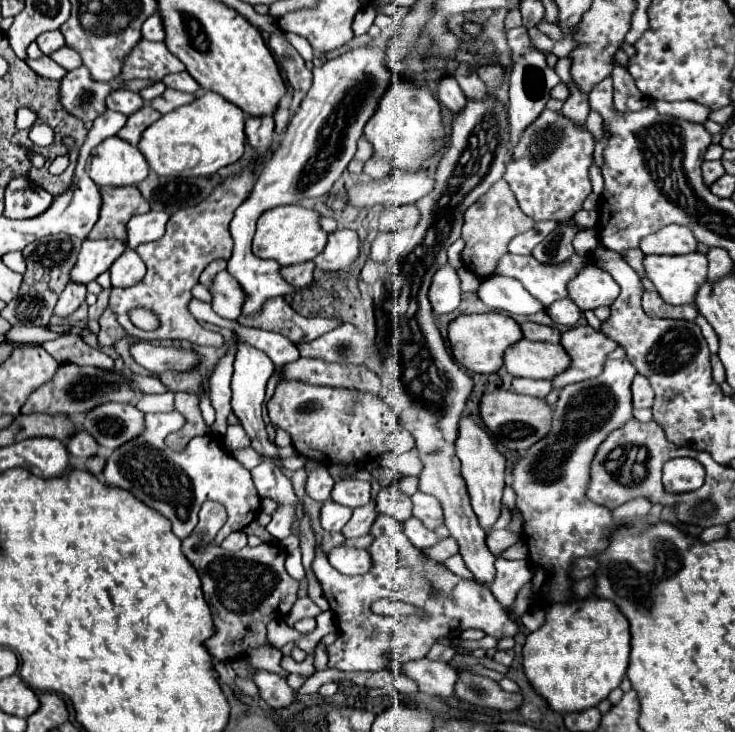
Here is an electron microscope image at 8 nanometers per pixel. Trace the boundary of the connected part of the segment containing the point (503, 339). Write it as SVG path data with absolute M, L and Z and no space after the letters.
M482 313L482 315L460 315L448 327L448 341L454 359L474 373L494 373L502 367L504 351L522 339L520 325L506 313Z

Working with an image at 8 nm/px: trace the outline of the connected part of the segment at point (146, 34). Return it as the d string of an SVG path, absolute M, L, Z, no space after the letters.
M154 13L150 19L144 21L142 37L148 41L164 41L164 25L160 13Z

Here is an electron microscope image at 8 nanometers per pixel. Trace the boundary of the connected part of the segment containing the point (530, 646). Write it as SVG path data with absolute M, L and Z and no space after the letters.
M596 595L546 607L546 621L524 643L524 673L532 687L558 713L596 707L622 683L628 669L630 629L620 609Z

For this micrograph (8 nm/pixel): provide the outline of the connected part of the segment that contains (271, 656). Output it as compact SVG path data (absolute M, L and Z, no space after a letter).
M264 647L264 649L258 649L254 651L250 657L246 657L254 667L258 669L266 669L266 671L272 671L272 673L278 673L280 677L288 677L288 673L280 667L280 649L274 649L274 647Z

